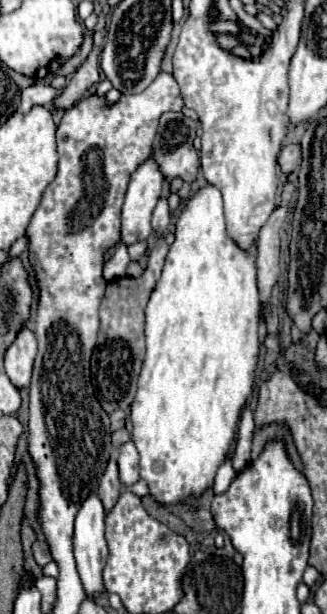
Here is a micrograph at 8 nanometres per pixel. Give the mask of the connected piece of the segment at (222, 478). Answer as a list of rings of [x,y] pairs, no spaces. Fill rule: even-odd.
[[[227,459],[227,461],[219,467],[219,471],[217,471],[213,493],[215,493],[215,495],[225,493],[225,491],[229,489],[229,485],[231,485],[231,481],[233,481],[233,477],[235,477],[235,475],[237,475],[237,473],[235,473],[235,471],[233,471],[233,467],[231,467],[231,459]]]

